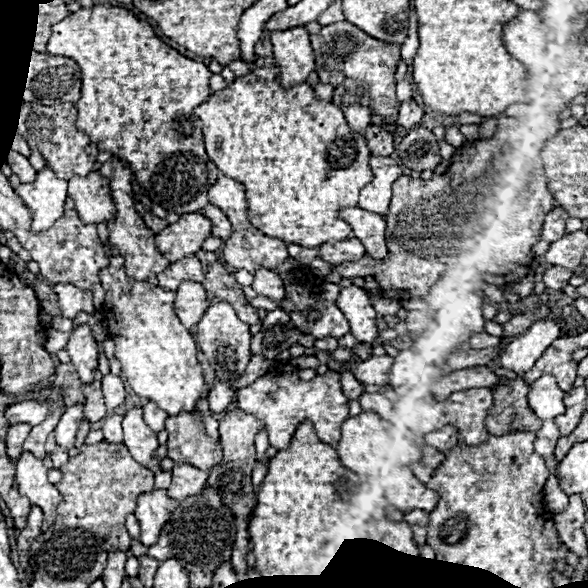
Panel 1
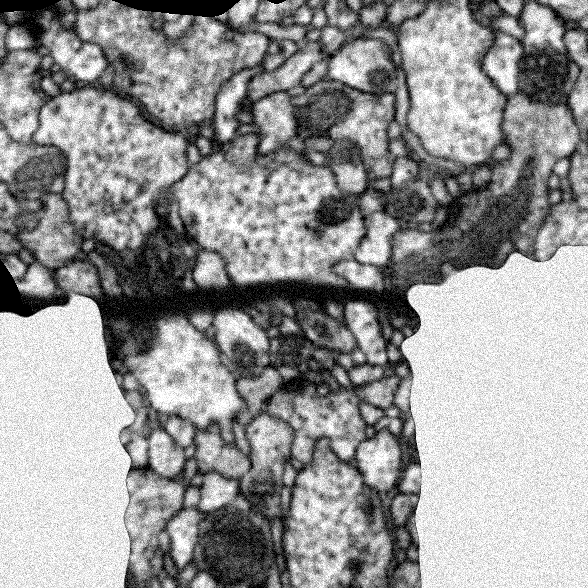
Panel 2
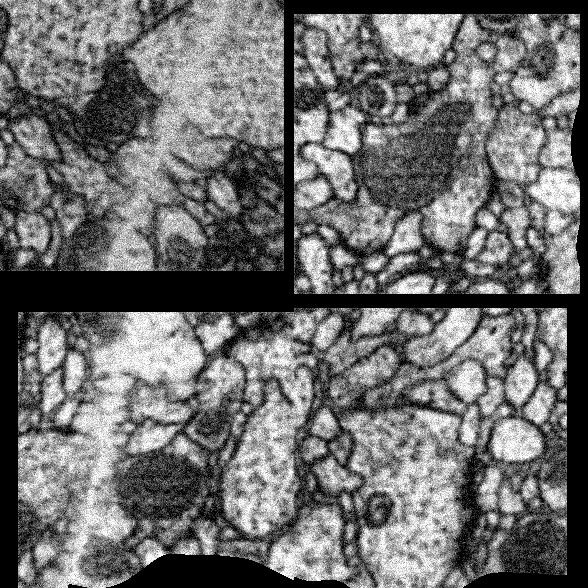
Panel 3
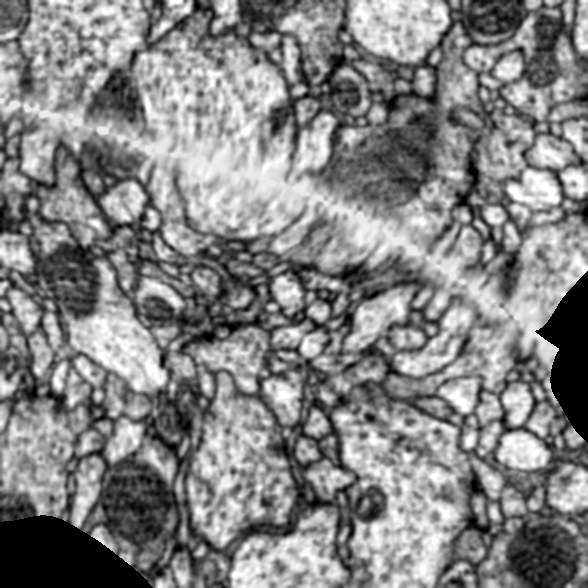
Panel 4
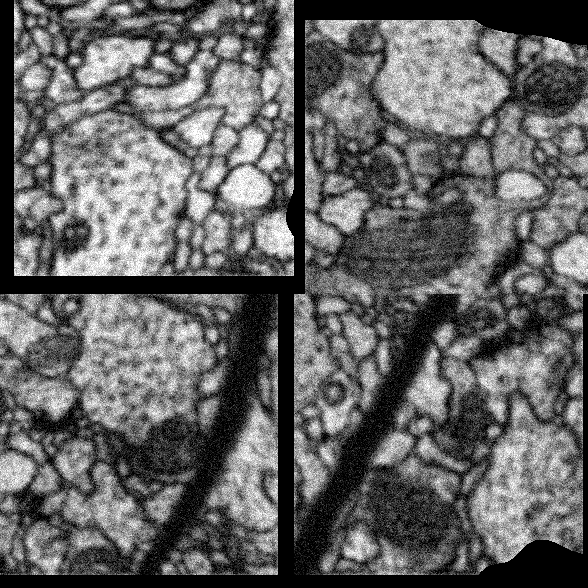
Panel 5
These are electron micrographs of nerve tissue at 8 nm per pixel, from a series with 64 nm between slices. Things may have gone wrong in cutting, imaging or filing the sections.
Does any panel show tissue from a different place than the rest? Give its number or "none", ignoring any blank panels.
none

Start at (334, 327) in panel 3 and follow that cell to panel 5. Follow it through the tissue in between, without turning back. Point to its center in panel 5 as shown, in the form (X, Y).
(38, 77)

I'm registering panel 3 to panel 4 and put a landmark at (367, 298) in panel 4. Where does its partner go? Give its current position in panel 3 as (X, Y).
(388, 285)

